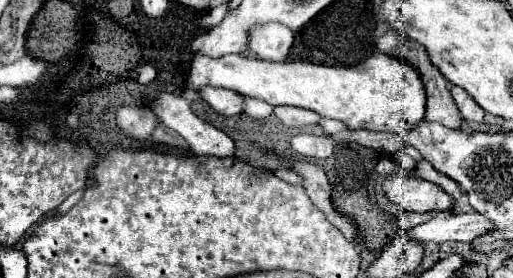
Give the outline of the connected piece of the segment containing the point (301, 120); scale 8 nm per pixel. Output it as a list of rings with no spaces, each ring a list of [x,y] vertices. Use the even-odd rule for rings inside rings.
[[[274,107],[274,113],[276,113],[276,117],[280,117],[280,121],[284,125],[292,125],[292,127],[318,125],[322,121],[322,117],[318,117],[318,113],[300,109],[300,107]]]

